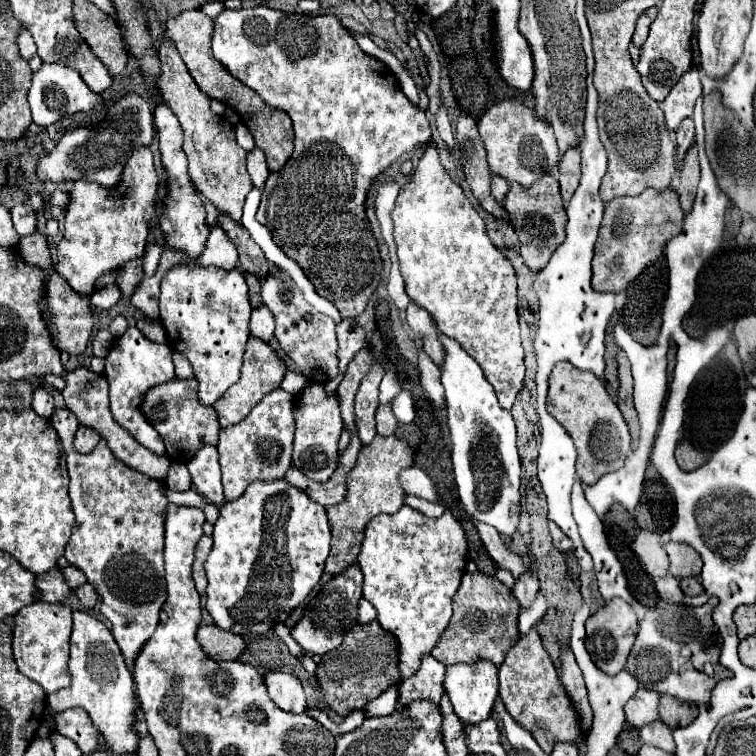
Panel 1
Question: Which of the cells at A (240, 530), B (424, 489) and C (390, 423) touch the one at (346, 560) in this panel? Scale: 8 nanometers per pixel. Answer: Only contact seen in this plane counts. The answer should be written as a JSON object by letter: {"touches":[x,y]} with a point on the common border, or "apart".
{"A":{"touches":[330,538]},"B":{"touches":[398,478]},"C":{"touches":[384,436]}}

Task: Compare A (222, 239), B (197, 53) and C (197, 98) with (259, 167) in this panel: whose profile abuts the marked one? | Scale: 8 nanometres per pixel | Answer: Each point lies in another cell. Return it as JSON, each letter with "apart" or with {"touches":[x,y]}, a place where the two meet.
{"A":"apart","B":{"touches":[264,157]},"C":{"touches":[248,172]}}

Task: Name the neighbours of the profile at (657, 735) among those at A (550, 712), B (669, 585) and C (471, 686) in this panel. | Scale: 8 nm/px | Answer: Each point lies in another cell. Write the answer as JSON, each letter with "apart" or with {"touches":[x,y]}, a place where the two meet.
{"A":"apart","B":"apart","C":"apart"}

